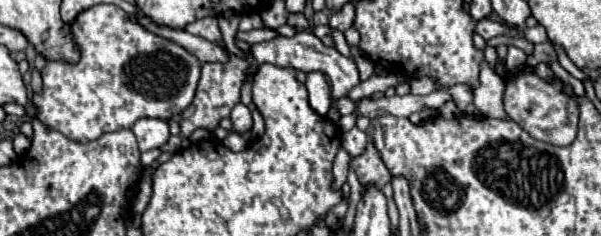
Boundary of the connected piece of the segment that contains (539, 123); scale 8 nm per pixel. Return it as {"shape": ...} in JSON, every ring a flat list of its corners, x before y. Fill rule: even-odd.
{"shape":[[516,72,510,80,506,80,504,88,504,110,506,114,524,128,536,140,568,146,576,138,578,130,578,102,574,96,564,92,564,84,556,78,540,78,536,72]]}

